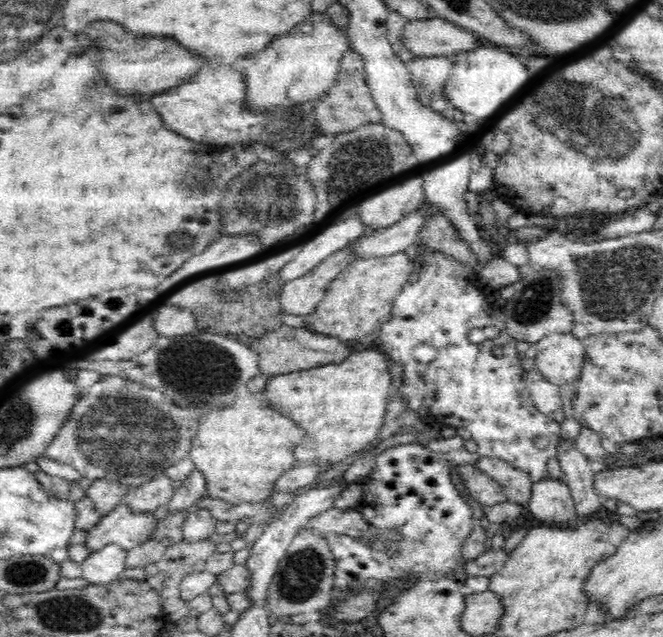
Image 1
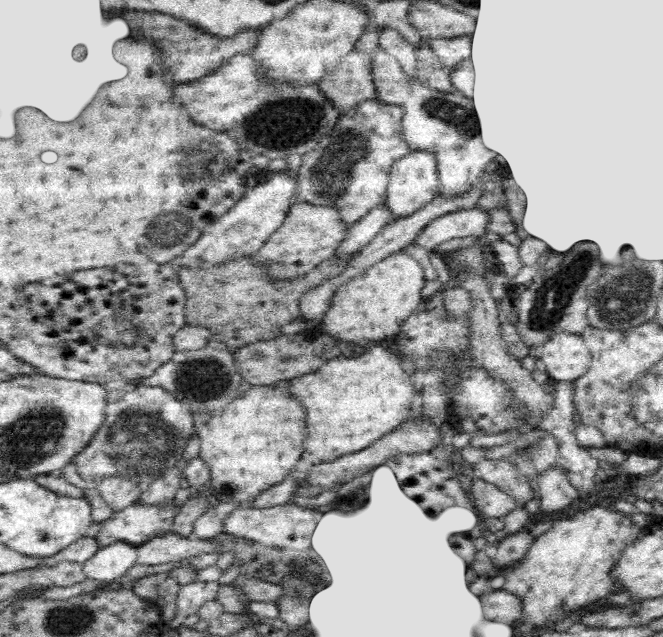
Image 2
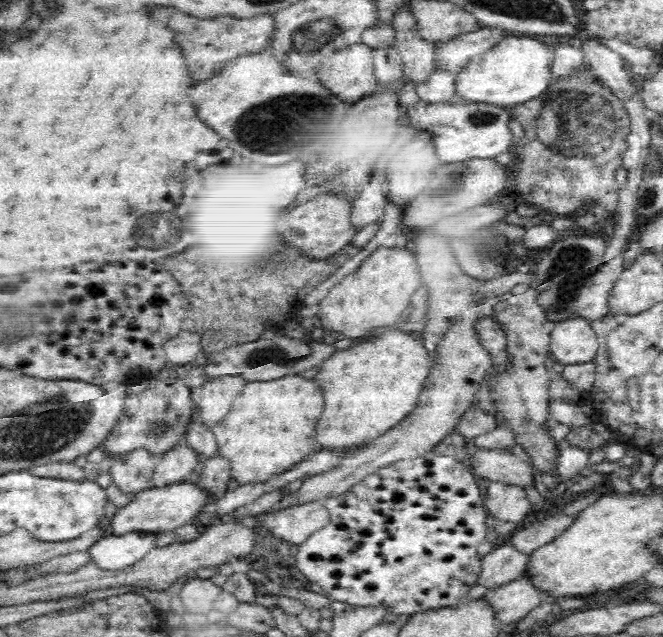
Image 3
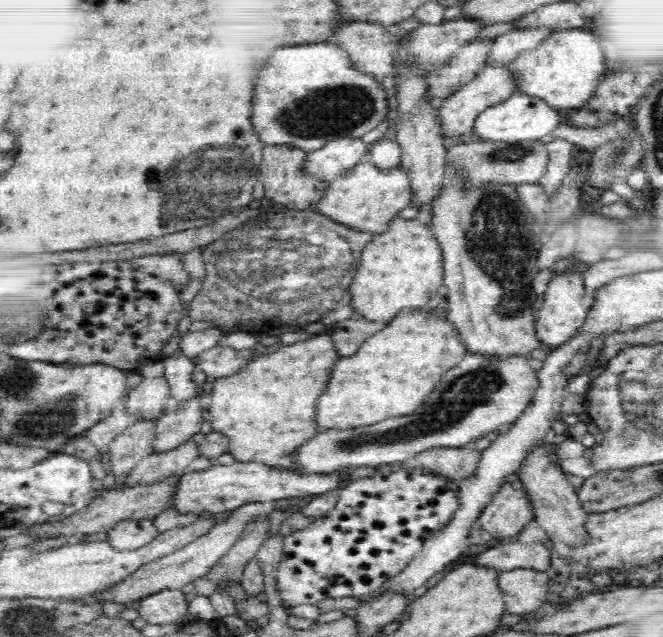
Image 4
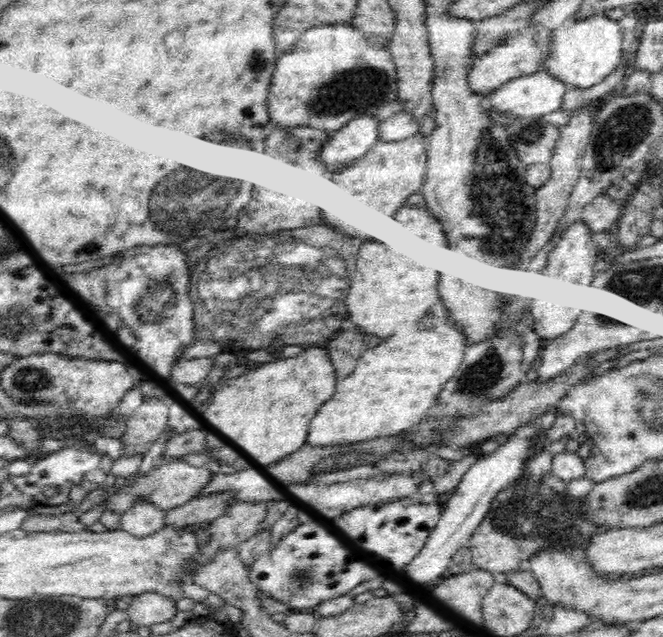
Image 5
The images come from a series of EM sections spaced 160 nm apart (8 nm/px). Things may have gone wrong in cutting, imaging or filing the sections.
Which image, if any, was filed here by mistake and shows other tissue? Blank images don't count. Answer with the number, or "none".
none

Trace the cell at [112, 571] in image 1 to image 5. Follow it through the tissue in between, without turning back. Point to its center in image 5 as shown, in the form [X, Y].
[144, 520]

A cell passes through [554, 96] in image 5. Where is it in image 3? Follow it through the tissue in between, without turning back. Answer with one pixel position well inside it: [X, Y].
[461, 132]

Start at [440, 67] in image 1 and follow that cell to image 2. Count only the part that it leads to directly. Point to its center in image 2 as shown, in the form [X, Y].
[450, 51]

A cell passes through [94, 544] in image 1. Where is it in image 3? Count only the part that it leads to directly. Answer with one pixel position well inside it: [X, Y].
[157, 511]

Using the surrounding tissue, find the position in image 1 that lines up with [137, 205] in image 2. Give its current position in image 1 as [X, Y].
[144, 216]

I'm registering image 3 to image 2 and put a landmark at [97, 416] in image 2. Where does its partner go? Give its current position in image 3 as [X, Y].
[108, 413]

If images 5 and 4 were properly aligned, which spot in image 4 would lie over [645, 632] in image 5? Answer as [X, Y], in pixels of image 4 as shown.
[662, 603]

